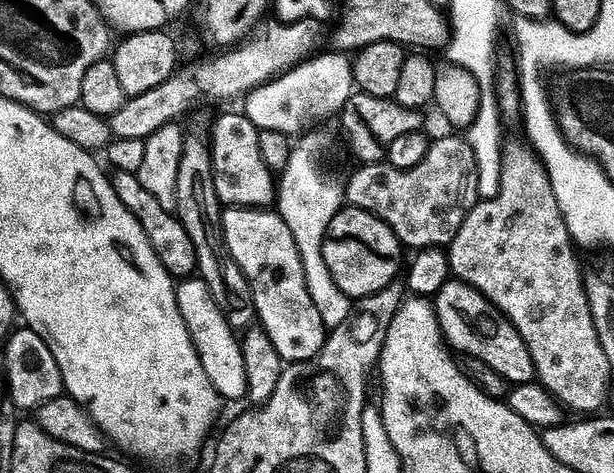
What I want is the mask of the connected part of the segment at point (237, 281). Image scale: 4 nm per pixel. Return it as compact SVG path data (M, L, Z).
M187 135L182 146L182 161L178 175L178 207L176 215L188 230L192 238L197 260L197 275L212 290L216 306L224 318L236 330L246 330L255 323L256 315L253 294L245 274L233 262L229 262L222 249L223 238L217 227L210 225L210 220L217 221L220 216L220 201L214 189L214 169L210 163L210 145L205 139Z

